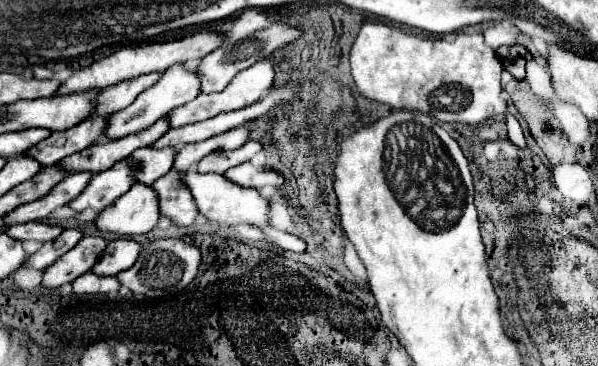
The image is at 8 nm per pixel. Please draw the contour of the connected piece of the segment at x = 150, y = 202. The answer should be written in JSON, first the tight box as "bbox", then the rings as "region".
{"bbox":[96,183,160,235],"region":[[[134,183],[128,193],[124,193],[112,207],[106,207],[96,225],[102,231],[114,231],[120,235],[148,233],[158,225],[160,219],[160,199],[150,185]]]}

